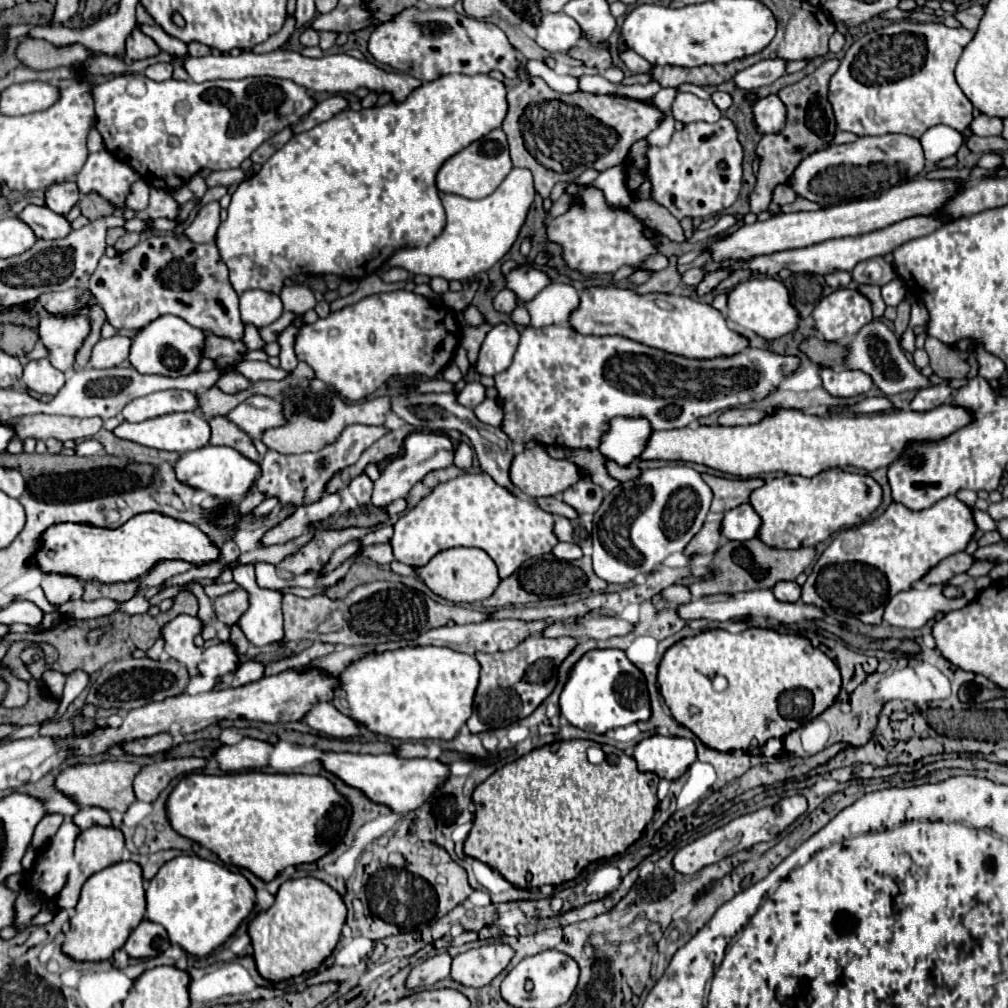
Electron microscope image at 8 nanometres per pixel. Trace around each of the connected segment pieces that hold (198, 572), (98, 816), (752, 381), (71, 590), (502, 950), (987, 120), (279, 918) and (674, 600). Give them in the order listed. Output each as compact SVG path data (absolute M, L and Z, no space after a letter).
M207 562L207 564L201 564L201 566L193 566L189 572L181 574L181 576L175 576L175 584L189 584L193 580L213 580L221 574L223 570L223 562Z
M81 808L75 816L73 816L73 822L81 828L81 830L87 830L91 826L111 826L111 816L107 810L103 808Z
M569 324L545 328L527 326L521 332L513 364L495 376L495 388L505 408L503 432L507 432L513 442L525 444L535 440L545 446L597 448L599 436L607 430L609 420L615 416L647 416L653 430L683 428L701 416L769 396L791 372L797 370L797 366L797 356L783 356L763 348L747 348L729 358L689 360L665 354L623 336L583 336Z
M43 574L41 588L45 598L53 606L61 606L69 600L77 600L83 594L83 584L73 576L59 576L59 574Z
M487 944L481 948L467 950L463 954L457 954L451 964L451 980L481 988L487 986L513 958L513 950L507 944Z
M979 114L973 122L971 122L971 132L977 136L999 136L1003 130L1003 120L1001 118L991 118L991 116L983 116Z
M317 878L287 880L285 884L281 884L279 892L275 894L275 904L267 912L257 914L257 918L249 926L249 936L251 936L253 948L255 948L253 958L257 962L259 974L271 982L283 982L283 980L301 976L303 972L311 972L311 970L319 968L321 962L333 952L335 944L339 942L345 918L347 918L347 906L329 884L325 884Z
M675 584L675 586L665 588L665 590L661 592L661 596L663 596L663 600L667 600L667 602L673 604L673 606L681 606L681 604L687 604L687 602L691 600L689 590L687 590L685 586L681 586L681 584Z

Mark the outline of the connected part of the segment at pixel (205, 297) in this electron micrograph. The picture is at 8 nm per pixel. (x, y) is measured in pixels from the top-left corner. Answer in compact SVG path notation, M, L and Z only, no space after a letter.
M149 236L141 240L131 252L117 254L115 258L103 256L99 268L89 280L89 292L107 314L107 320L117 328L141 330L159 316L173 314L187 320L191 326L211 332L219 338L243 340L243 322L239 318L239 296L227 280L227 266L219 260L215 244L195 244L185 236Z

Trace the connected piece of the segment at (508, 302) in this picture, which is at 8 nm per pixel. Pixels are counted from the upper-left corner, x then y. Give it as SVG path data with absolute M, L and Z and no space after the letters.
M501 290L497 296L495 296L495 300L493 300L493 306L495 306L495 310L499 310L499 312L503 312L503 314L511 314L515 308L517 308L517 296L515 296L515 292L513 290Z

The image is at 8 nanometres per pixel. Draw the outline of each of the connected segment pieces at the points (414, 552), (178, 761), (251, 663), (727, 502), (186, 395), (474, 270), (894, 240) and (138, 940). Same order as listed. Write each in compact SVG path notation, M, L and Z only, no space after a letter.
M463 474L455 480L449 480L445 484L439 484L429 496L425 496L413 510L405 512L397 524L395 534L391 538L395 560L409 564L409 566L425 566L435 554L455 548L455 546L475 546L485 550L493 562L499 568L499 576L507 578L511 576L527 558L543 556L551 552L551 548L557 544L557 536L553 534L553 516L549 512L543 512L537 504L529 502L527 498L519 498L511 492L507 492L503 486L495 484L495 480L487 474Z
M191 756L191 758L167 758L167 760L145 766L135 776L135 782L133 782L137 800L155 802L157 796L161 794L161 790L165 790L173 778L201 770L201 768L205 768L205 764L207 764L205 758Z
M247 660L247 662L239 664L237 672L233 674L233 684L231 686L243 686L243 684L255 682L263 676L265 676L265 664L257 662L257 660Z
M703 474L703 480L713 490L711 512L721 512L721 514L727 512L727 510L731 510L731 508L737 508L743 502L747 502L749 496L751 496L751 492L755 488L759 488L759 486L765 484L761 478L729 480L729 478L711 476L711 474Z
M161 390L131 400L121 414L127 422L143 422L149 418L165 416L171 412L187 412L187 410L197 410L195 394L185 390Z
M513 168L501 186L481 200L469 200L457 194L443 194L447 226L431 244L423 248L405 248L391 256L389 264L405 268L413 274L441 276L445 280L469 280L479 272L495 266L513 246L529 206L535 198L533 176L527 168Z
M915 216L915 218L901 220L899 224L887 226L883 230L875 230L875 232L863 234L863 236L849 236L849 238L839 238L839 240L825 240L825 242L819 242L819 244L813 244L813 246L807 246L807 248L773 252L773 254L765 254L765 256L755 256L751 260L737 260L737 262L733 262L727 268L717 268L713 272L707 272L705 278L697 286L697 294L703 296L703 294L711 292L721 280L725 280L731 272L735 272L739 268L749 268L749 270L761 272L765 276L777 276L777 272L783 270L783 268L789 268L795 274L797 272L813 272L813 274L821 274L821 276L831 274L831 272L837 272L837 270L851 272L855 268L855 264L859 264L863 260L869 260L873 256L885 256L885 254L893 252L897 246L901 246L901 244L905 244L905 242L909 242L913 238L927 236L927 234L935 232L939 226L941 226L941 222L937 220L937 216Z
M143 920L135 930L133 934L129 936L129 940L125 942L123 950L131 956L131 958L139 958L139 960L145 960L145 958L155 958L159 956L165 948L169 948L169 938L167 938L167 932L161 924L155 924L155 922L149 922L149 920Z

